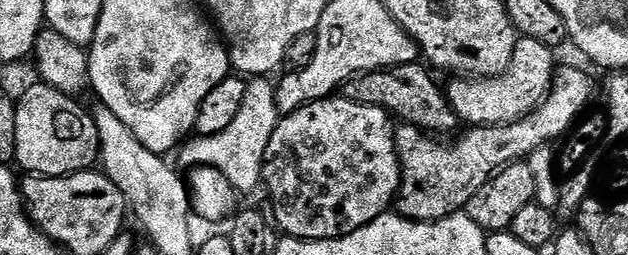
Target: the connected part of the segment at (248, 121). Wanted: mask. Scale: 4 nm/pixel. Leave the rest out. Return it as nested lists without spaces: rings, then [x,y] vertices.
[[[253,77],[246,83],[245,96],[235,119],[219,134],[196,136],[185,141],[179,149],[180,162],[191,170],[199,166],[214,167],[222,172],[237,193],[252,191],[262,182],[264,154],[278,125],[280,113],[276,106],[275,85],[267,77]]]

